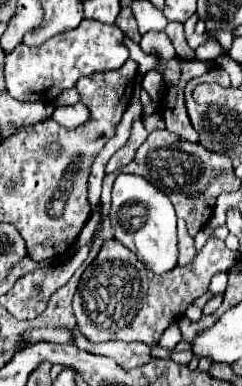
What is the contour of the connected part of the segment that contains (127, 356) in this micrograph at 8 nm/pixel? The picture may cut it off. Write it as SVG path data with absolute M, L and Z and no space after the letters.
M72 329L76 335L74 345L78 349L84 349L88 353L94 355L104 355L104 357L112 357L116 359L116 363L124 369L134 369L140 365L146 365L148 361L152 361L152 347L142 345L142 343L122 343L122 341L108 341L108 343L92 343L88 341L82 333L78 333L78 329Z

